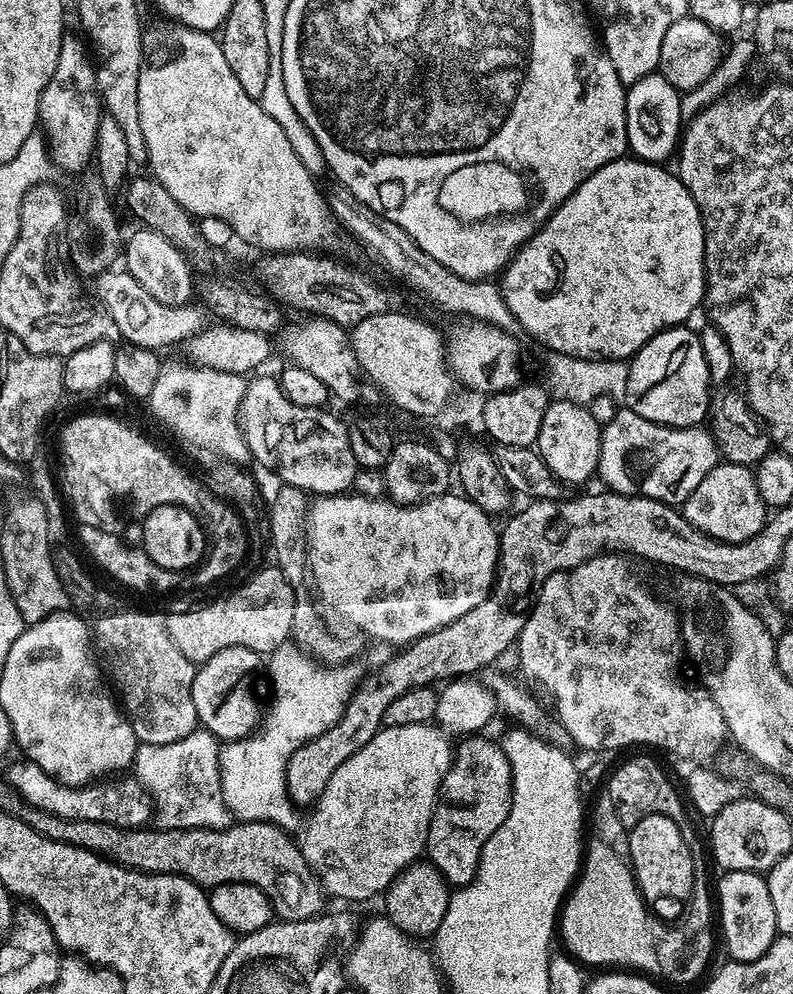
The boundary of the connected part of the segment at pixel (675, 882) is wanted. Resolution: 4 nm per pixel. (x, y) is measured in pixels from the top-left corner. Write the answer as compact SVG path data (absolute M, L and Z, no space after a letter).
M650 814L628 829L630 858L636 884L653 917L675 922L686 911L685 902L692 899L696 861L682 838L682 827L662 814Z

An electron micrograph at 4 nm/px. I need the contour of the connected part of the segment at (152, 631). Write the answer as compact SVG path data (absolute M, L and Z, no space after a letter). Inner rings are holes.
M109 611L100 621L97 622L96 628L94 624L94 644L97 649L105 648L108 656L112 659L112 680L116 683L115 691L118 693L119 703L122 705L123 711L128 717L128 721L132 723L132 729L140 744L169 744L170 742L178 742L182 738L186 738L190 733L197 731L198 721L196 719L196 711L194 710L194 694L192 687L194 686L194 678L196 677L197 665L190 662L190 658L186 658L186 654L182 654L182 650L178 650L178 646L174 646L174 638L170 638L170 630L166 630L164 625L165 617L155 616L152 612L116 612Z

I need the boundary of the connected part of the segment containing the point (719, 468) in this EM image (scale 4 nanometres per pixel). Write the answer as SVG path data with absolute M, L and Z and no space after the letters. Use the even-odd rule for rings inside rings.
M715 464L698 482L698 490L690 494L690 498L682 505L684 516L698 530L710 534L714 539L727 544L746 542L746 538L754 538L758 530L762 530L770 512L764 500L760 497L756 485L756 473L746 464Z

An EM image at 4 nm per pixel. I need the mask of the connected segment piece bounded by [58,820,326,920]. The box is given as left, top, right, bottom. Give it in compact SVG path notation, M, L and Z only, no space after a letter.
M66 820L59 825L59 839L69 844L79 844L97 854L103 854L113 861L119 862L125 868L134 868L142 872L157 872L167 876L185 876L205 890L218 887L219 884L249 884L258 886L268 895L272 904L273 913L280 920L311 920L325 911L324 900L326 893L316 873L306 862L304 849L299 843L291 840L285 829L274 824L254 822L246 824L234 822L229 828L165 828L156 826L151 832L151 827L115 828L113 824L102 824L93 820Z

